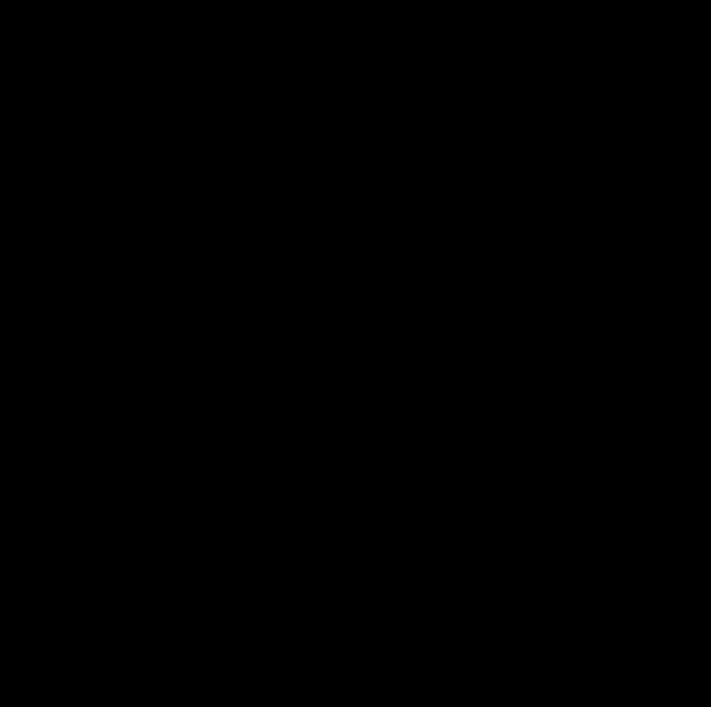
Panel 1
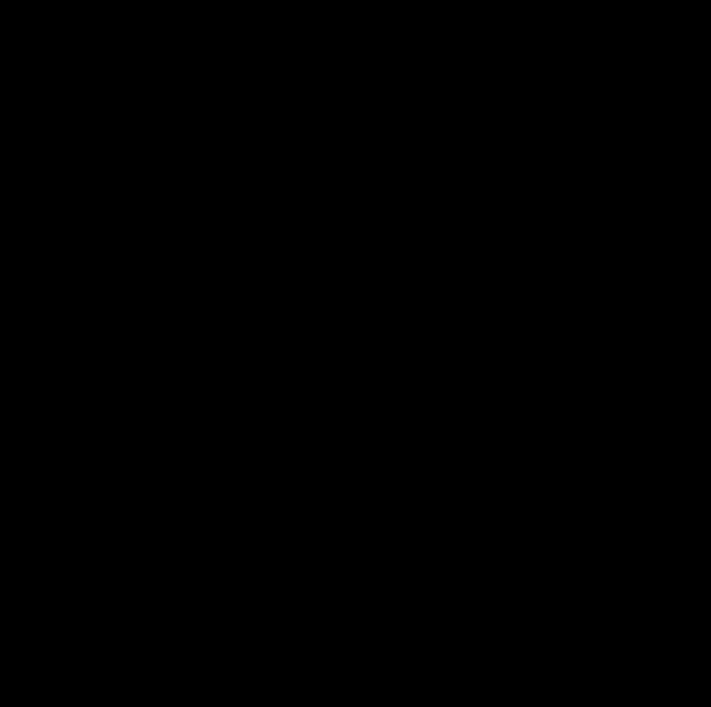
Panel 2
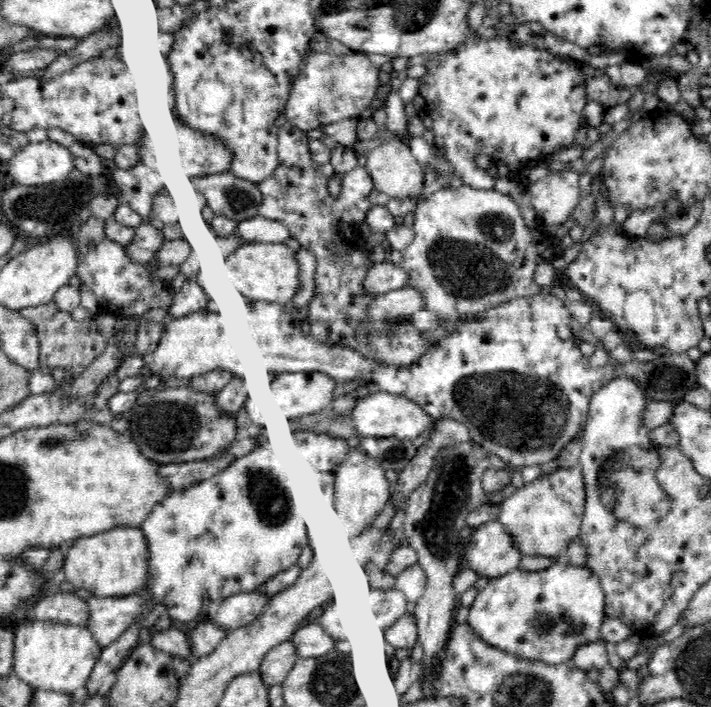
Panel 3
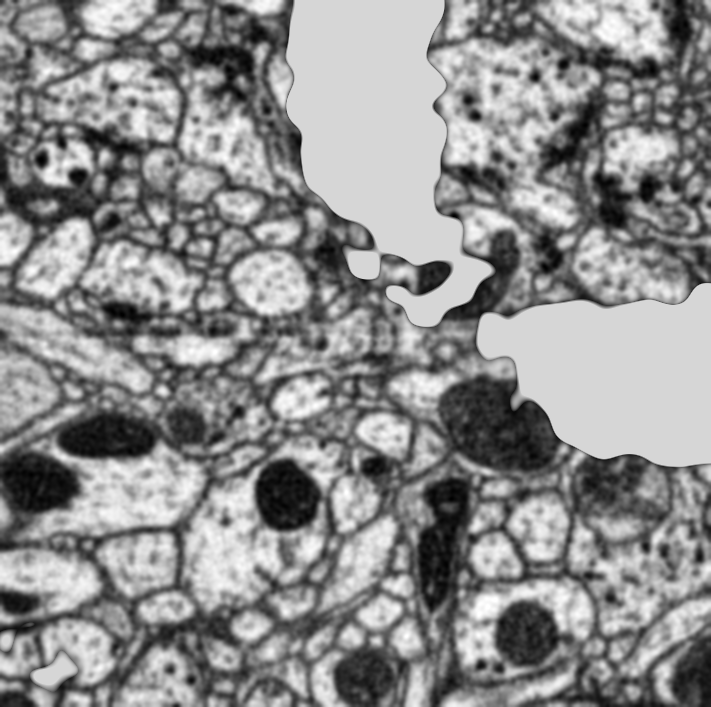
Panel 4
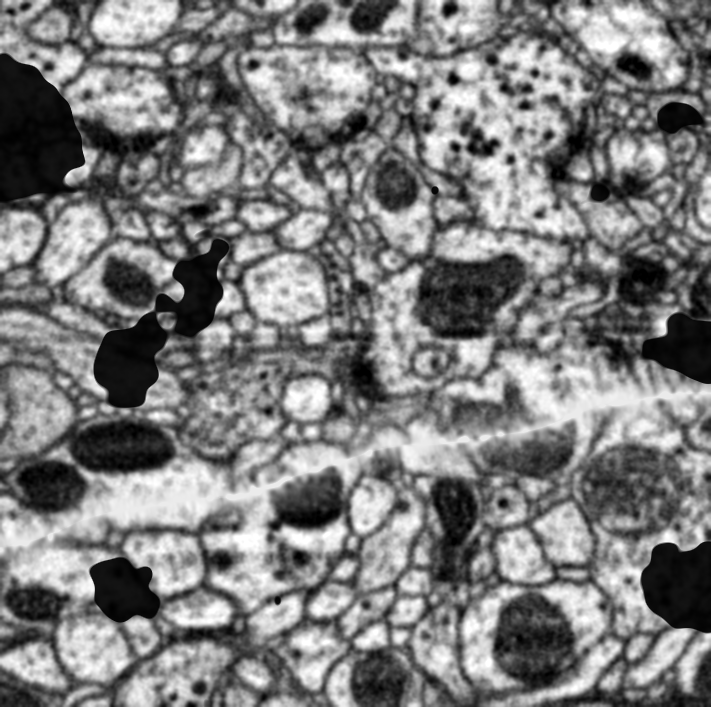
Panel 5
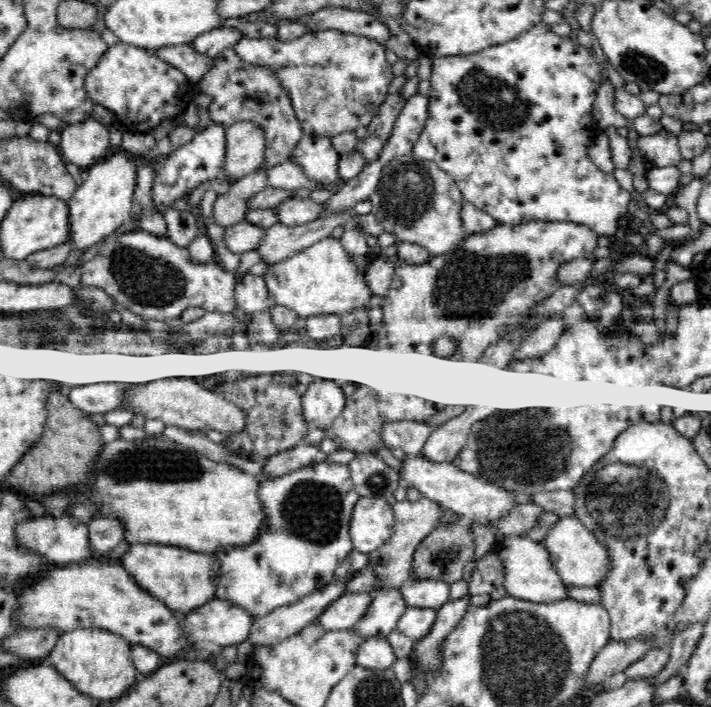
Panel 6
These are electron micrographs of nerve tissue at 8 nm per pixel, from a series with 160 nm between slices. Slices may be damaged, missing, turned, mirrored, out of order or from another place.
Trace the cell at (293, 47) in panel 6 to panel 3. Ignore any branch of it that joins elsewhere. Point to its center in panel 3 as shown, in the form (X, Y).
(331, 88)

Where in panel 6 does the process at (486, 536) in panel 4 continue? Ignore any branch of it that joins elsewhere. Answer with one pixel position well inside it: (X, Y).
(529, 574)

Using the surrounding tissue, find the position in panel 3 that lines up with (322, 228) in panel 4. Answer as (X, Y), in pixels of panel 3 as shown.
(335, 224)

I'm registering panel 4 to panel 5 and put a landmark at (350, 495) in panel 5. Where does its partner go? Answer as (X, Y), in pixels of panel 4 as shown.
(342, 497)

